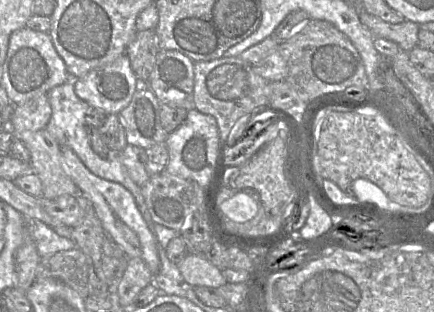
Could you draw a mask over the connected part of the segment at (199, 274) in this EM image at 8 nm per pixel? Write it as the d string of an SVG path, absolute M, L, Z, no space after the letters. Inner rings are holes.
M188 253L177 266L184 280L193 287L219 288L227 283L222 270L209 262L202 254Z

